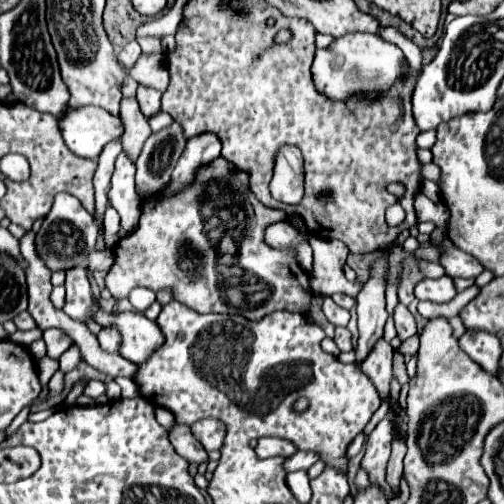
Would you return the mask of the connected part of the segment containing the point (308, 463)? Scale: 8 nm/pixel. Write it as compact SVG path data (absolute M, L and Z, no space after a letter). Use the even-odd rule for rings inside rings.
M298 451L294 457L290 457L290 459L286 461L286 469L288 469L288 471L308 469L308 467L312 467L318 459L320 459L320 455L318 455L316 451Z

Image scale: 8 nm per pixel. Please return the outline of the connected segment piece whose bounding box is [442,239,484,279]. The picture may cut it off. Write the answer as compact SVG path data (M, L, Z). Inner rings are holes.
M444 239L442 247L444 247L442 265L444 265L444 269L446 269L446 273L450 277L474 279L474 277L478 277L484 271L484 267L478 263L476 257L472 257L470 253L464 253L458 247L454 247L450 243L450 239Z

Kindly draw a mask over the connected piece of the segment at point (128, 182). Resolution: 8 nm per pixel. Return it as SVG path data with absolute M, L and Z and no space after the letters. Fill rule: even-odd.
M122 152L116 159L112 189L108 191L110 205L120 213L120 231L118 237L126 237L140 219L140 197L134 189L134 173L136 165Z

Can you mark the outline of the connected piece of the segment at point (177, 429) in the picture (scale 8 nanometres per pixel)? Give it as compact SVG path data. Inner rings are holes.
M174 423L174 427L170 429L170 443L172 447L178 451L178 455L182 455L184 459L188 461L194 461L194 463L202 463L208 459L204 447L194 439L192 431L188 425L180 425L180 423Z

